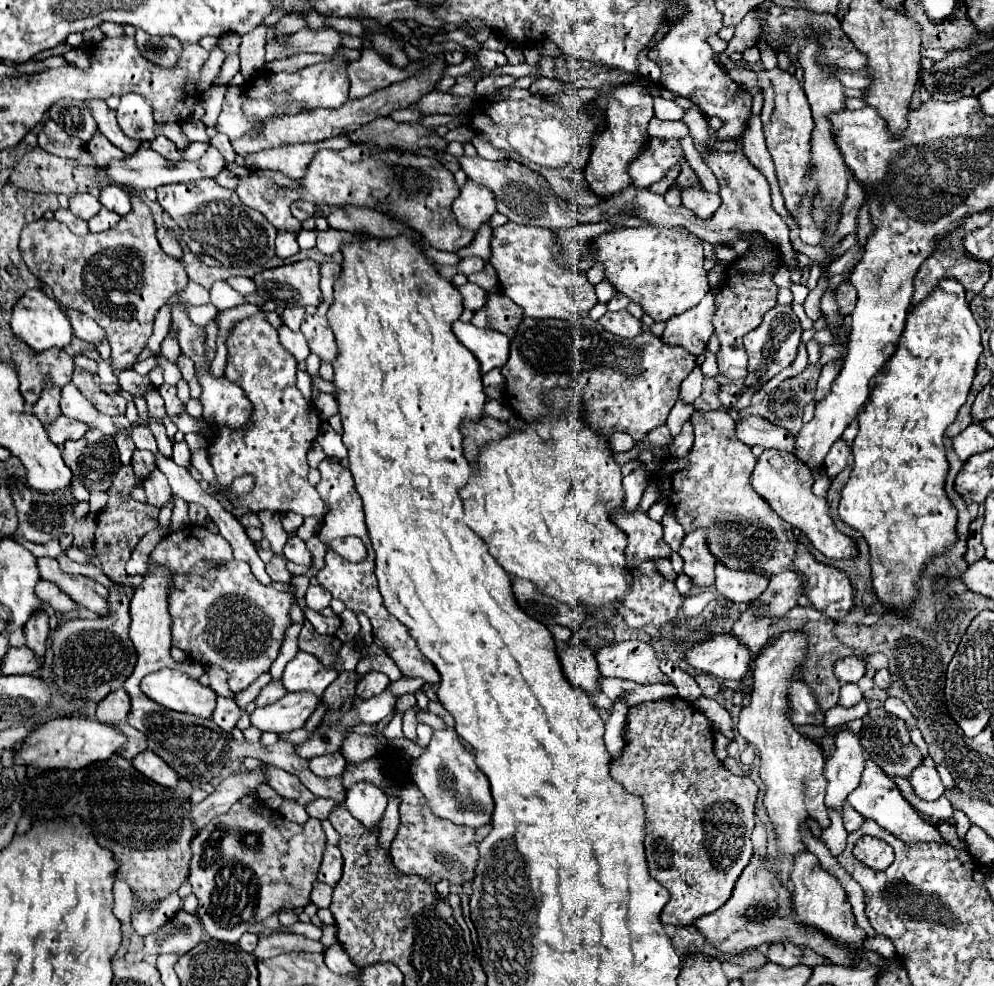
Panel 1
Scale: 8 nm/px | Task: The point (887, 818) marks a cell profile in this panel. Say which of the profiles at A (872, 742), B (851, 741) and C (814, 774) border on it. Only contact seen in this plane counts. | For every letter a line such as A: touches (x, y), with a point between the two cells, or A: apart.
A: touches (879, 766)
B: touches (859, 780)
C: apart

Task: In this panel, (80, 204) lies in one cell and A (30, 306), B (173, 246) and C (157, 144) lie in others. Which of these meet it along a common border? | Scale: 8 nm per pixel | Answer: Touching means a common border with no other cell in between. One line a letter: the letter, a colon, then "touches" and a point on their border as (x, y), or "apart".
A: apart
B: apart
C: apart

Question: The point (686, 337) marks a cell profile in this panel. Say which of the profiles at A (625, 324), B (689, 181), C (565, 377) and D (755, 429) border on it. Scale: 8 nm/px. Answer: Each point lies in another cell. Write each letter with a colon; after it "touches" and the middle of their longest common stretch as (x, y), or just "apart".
A: apart
B: apart
C: touches (677, 346)
D: apart

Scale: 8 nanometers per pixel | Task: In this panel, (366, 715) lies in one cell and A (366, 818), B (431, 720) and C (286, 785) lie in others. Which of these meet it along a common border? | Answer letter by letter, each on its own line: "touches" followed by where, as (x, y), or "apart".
A: apart
B: apart
C: apart

